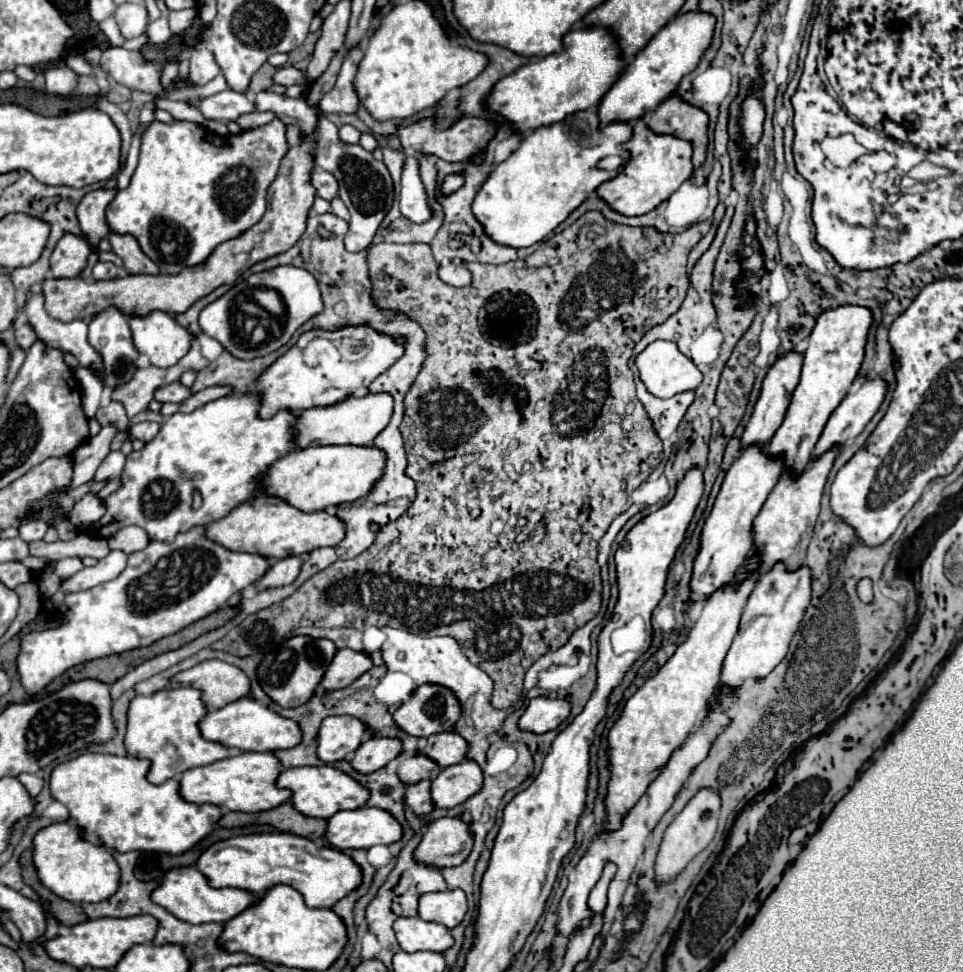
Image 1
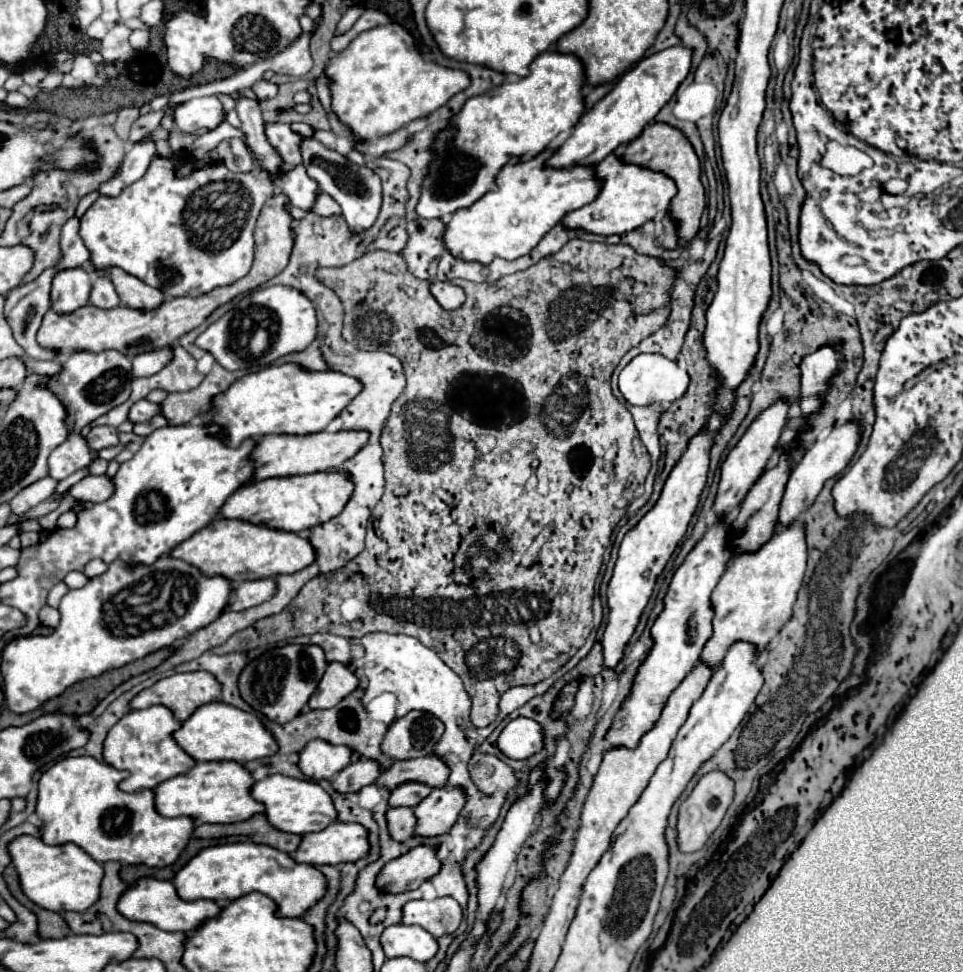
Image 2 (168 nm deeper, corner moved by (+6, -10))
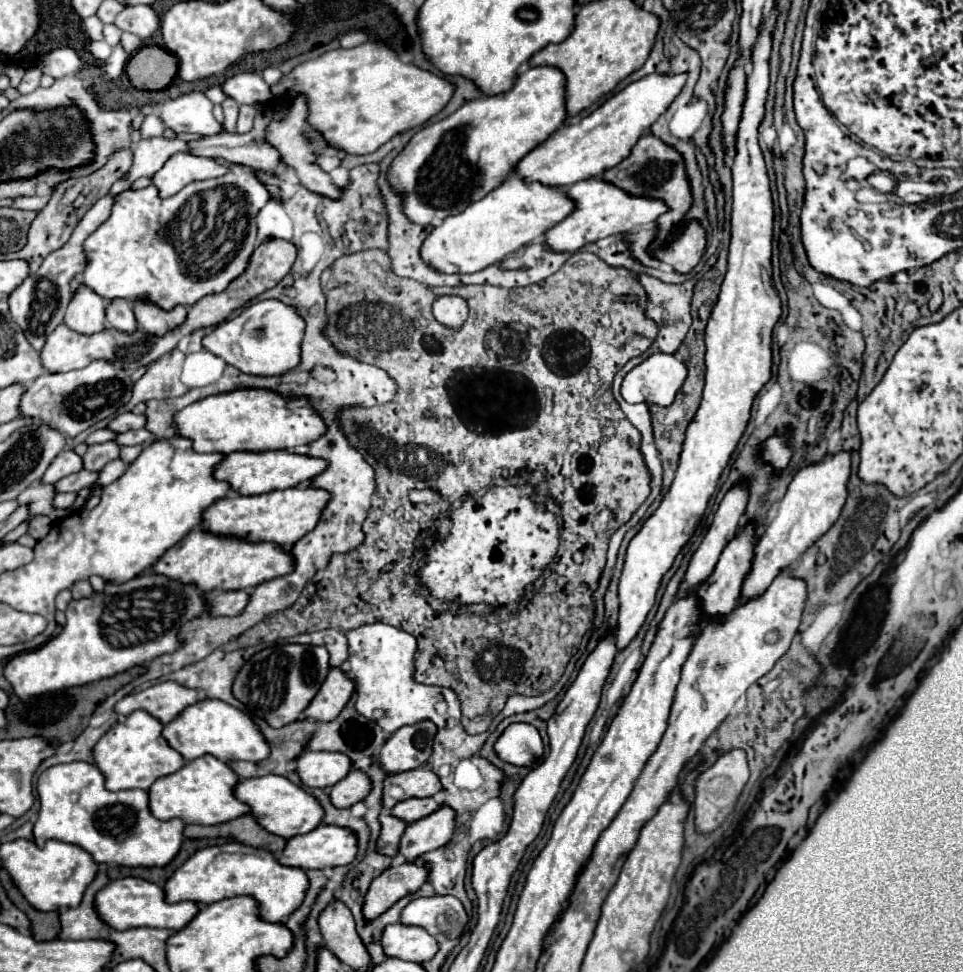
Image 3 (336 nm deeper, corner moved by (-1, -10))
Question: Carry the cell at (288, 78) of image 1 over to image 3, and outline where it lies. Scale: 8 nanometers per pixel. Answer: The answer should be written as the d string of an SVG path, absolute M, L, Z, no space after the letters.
M239 72L231 78L227 78L221 84L221 90L235 98L239 104L251 104L251 106L263 106L271 100L269 84L255 72Z

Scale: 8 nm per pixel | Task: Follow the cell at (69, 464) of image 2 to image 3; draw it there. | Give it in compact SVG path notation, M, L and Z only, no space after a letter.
M63 450L47 468L47 472L43 474L43 478L39 480L41 484L53 484L59 478L65 478L77 470L83 468L83 460L73 452L73 450Z

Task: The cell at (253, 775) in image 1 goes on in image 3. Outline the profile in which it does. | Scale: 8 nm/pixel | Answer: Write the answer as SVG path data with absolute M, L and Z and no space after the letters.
M201 756L189 760L181 770L157 778L153 786L147 790L149 794L149 808L157 820L171 820L181 818L185 824L219 824L231 818L239 818L249 812L249 806L239 802L233 794L239 776L215 756Z

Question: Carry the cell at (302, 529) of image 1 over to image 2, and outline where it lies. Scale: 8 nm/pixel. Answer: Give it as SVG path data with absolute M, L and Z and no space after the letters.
M218 516L206 528L198 530L194 536L178 544L170 552L170 556L200 568L206 576L218 574L230 578L232 584L238 584L244 580L258 580L298 572L316 560L316 550L312 550L308 538L302 538L296 532L274 530L262 524Z

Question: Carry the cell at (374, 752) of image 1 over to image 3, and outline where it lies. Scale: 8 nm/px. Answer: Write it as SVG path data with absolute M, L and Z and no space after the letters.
M351 770L341 782L337 782L331 792L331 804L335 808L351 808L355 802L361 802L371 792L371 780L361 770Z

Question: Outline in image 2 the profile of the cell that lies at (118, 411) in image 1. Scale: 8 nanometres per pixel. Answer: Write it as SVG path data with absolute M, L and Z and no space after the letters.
M94 426L90 430L90 434L86 436L88 440L88 446L92 450L102 450L102 448L108 448L108 446L116 446L120 440L118 440L118 430L112 428L112 426Z

